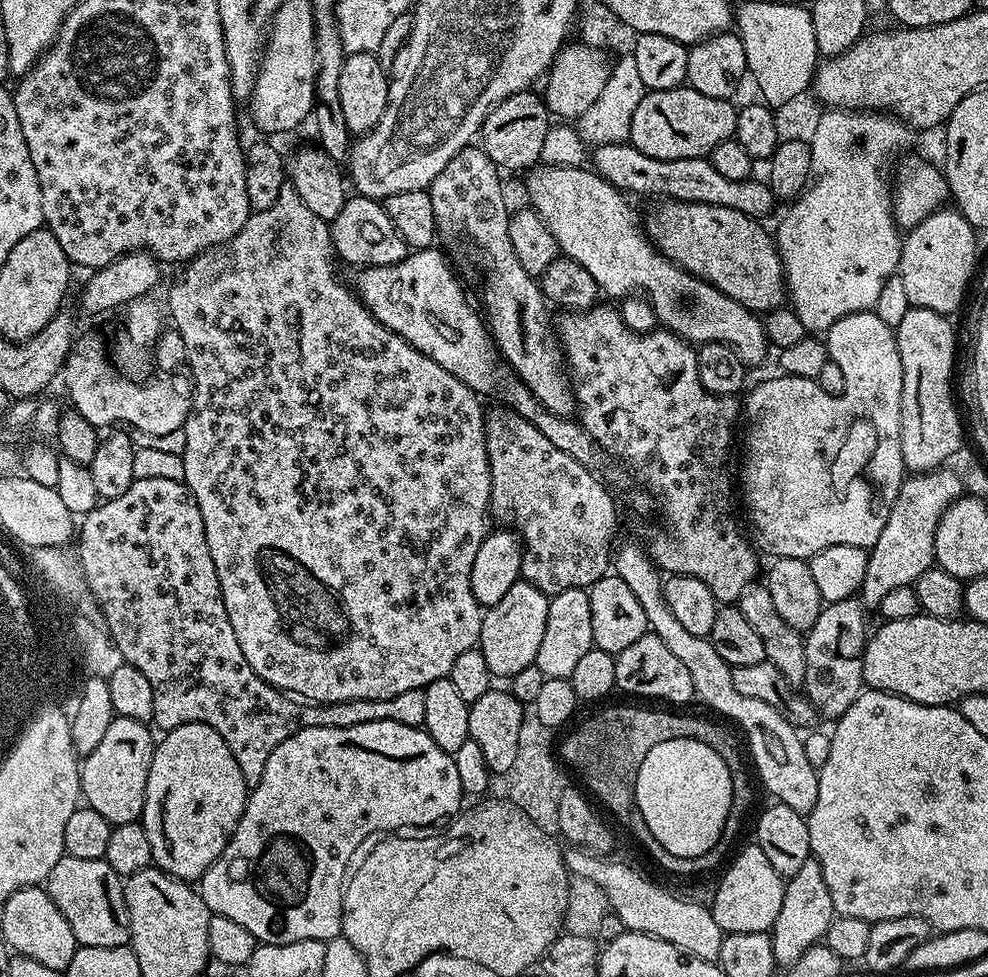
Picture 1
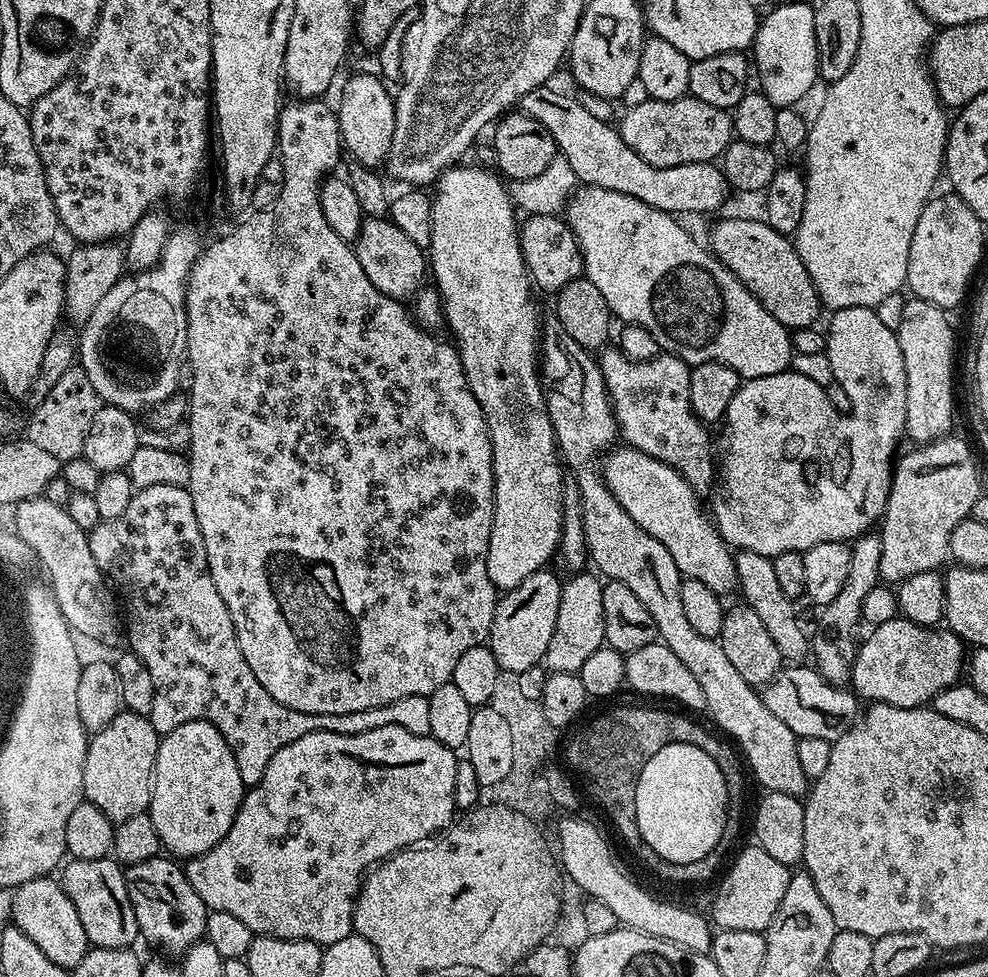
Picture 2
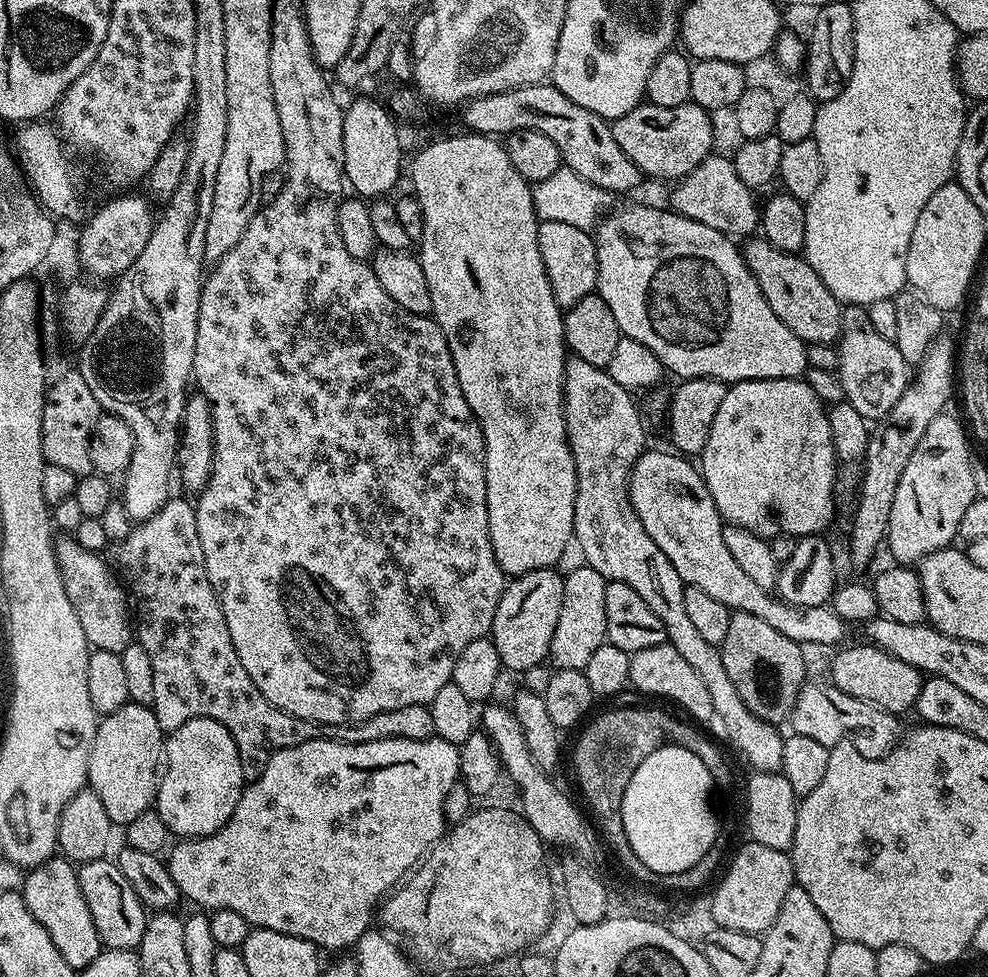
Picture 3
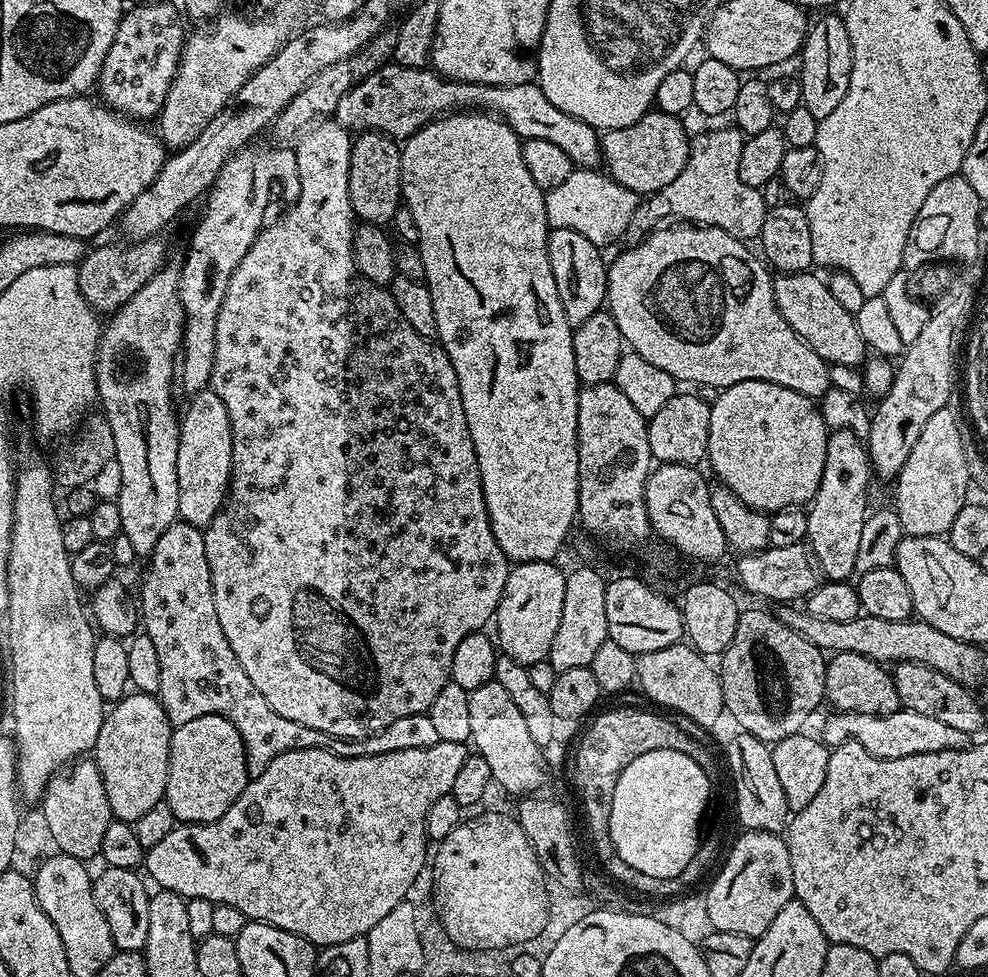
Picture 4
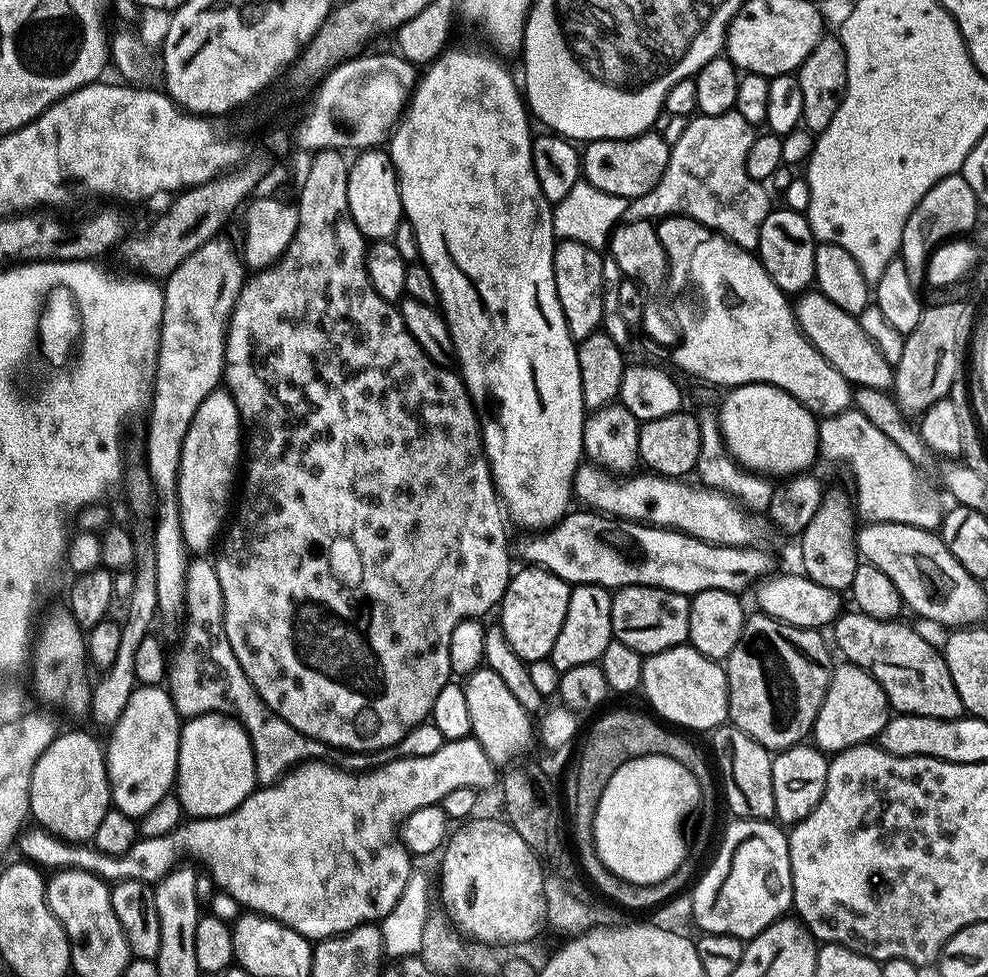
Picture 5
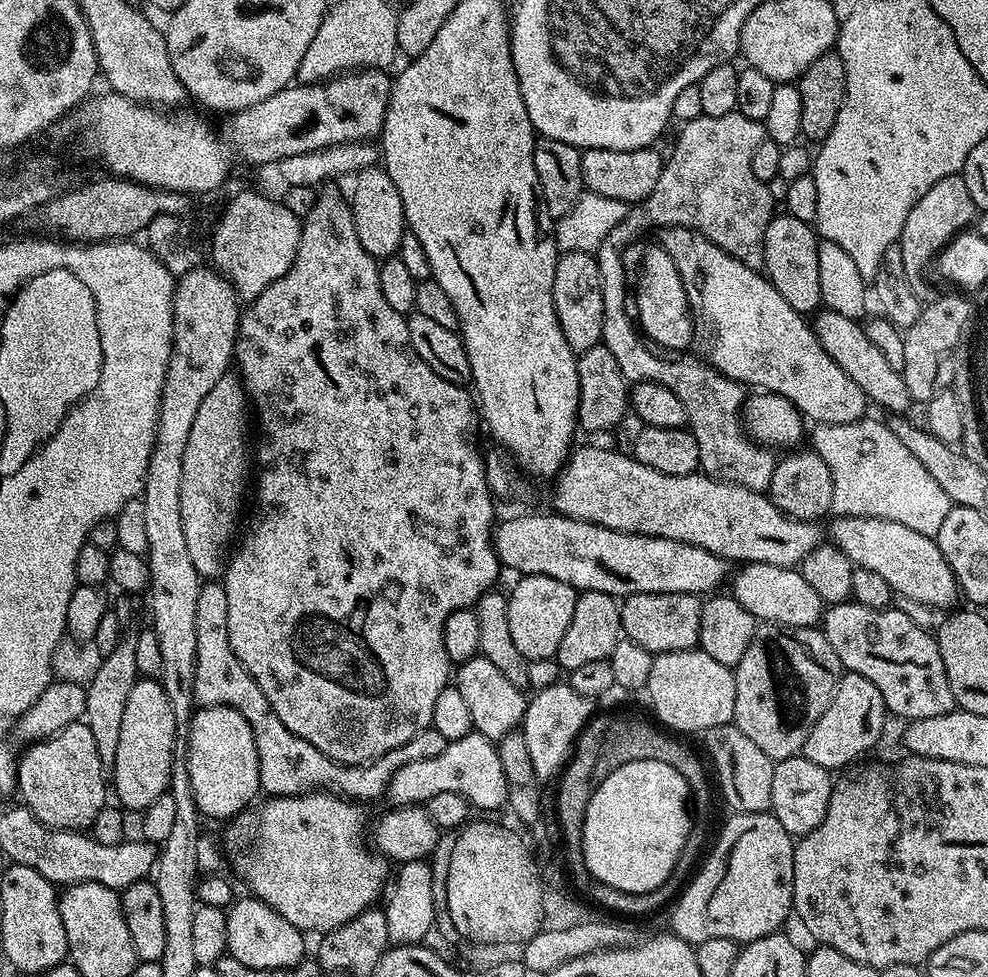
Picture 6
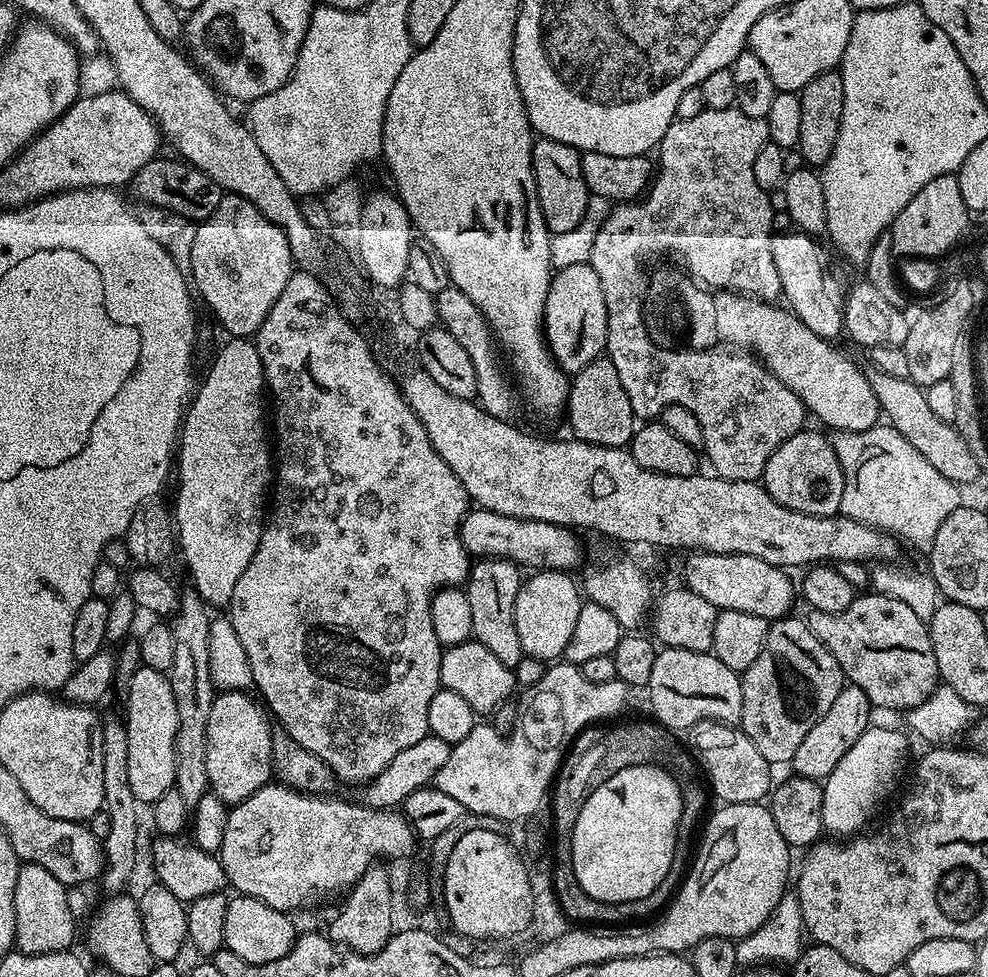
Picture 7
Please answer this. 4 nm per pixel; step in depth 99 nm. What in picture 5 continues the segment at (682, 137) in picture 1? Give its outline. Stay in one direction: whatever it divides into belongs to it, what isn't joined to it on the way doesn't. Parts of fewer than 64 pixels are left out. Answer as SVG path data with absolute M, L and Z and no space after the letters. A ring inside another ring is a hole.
M656 130L632 136L629 140L589 140L582 148L582 176L590 186L598 186L598 190L606 190L606 194L637 200L658 186L668 165L669 151L669 141L664 141Z

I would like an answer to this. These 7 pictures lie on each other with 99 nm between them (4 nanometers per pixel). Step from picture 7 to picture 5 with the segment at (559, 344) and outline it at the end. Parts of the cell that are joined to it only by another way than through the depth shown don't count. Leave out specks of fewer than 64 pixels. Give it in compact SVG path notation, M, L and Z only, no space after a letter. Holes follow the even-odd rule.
M560 240L554 250L554 282L558 290L558 302L562 302L562 314L573 340L579 342L594 334L604 322L604 262L605 257L599 251L582 242Z

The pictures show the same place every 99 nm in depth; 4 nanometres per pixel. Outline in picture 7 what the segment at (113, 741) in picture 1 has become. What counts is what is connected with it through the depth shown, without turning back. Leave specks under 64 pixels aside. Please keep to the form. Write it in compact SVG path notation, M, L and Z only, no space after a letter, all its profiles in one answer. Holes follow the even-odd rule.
M137 667L137 672L128 680L128 716L126 723L128 725L128 781L130 790L134 790L137 801L146 802L145 805L151 806L156 803L162 794L166 794L176 783L176 731L178 730L178 705L174 703L174 690L169 682L167 675L159 672L156 668Z

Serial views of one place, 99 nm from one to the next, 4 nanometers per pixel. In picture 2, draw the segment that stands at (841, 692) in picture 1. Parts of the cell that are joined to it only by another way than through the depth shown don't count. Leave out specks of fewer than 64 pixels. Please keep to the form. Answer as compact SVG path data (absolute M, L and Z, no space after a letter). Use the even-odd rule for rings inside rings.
M879 531L865 532L863 536L851 541L850 568L846 573L846 582L842 582L842 590L834 597L834 602L823 605L819 609L820 621L816 624L816 633L810 636L810 656L814 667L827 684L844 686L851 681L852 663L856 657L858 635L856 627L861 627L860 611L862 601L874 586L881 583L880 562L882 560L882 542Z

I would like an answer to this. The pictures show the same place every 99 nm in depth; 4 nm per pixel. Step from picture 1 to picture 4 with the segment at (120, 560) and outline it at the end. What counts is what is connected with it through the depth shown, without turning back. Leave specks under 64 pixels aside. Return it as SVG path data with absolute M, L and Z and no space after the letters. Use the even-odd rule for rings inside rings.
M177 522L171 524L164 534L158 538L151 556L147 557L148 569L140 580L140 612L143 635L154 642L158 654L159 681L158 699L162 710L166 710L166 718L173 728L190 722L194 716L221 716L226 718L242 734L244 753L248 763L249 777L262 774L266 766L278 754L286 754L299 748L322 748L325 745L339 756L373 756L374 754L390 754L394 750L418 750L426 746L440 743L438 733L431 724L427 712L406 714L402 718L390 722L377 733L370 734L361 740L343 740L322 734L322 730L310 730L310 726L302 726L298 722L290 722L290 718L282 718L282 714L274 714L270 710L270 702L254 690L254 682L246 678L246 670L242 670L242 662L234 658L234 650L230 650L230 642L226 642L226 634L222 634L222 622L218 622L218 610L214 610L214 590L210 582L210 566L206 562L206 546L204 533L192 524Z

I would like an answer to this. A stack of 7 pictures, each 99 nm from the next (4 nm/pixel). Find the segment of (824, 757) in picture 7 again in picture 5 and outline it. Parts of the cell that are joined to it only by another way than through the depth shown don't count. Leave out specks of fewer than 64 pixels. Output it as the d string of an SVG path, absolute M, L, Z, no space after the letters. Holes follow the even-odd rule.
M840 662L833 667L830 686L816 715L816 725L812 727L811 735L816 736L814 744L821 752L835 754L855 744L875 741L888 725L889 719L888 699L871 672L862 670L856 664Z

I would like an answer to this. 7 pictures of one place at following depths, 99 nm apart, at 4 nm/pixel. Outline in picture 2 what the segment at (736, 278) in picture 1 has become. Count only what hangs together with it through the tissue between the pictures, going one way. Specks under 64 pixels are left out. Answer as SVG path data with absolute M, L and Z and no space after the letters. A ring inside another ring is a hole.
M728 216L712 228L707 243L712 253L782 322L789 330L811 328L817 323L822 305L820 295L806 270L802 258L798 258L795 243L789 237L778 234L769 226L767 219L747 220L744 216Z

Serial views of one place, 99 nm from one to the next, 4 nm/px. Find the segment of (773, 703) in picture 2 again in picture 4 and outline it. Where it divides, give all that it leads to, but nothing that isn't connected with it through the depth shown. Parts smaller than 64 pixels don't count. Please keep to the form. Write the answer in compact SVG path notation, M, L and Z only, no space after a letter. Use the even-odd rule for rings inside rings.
M901 710L885 716L870 716L861 712L837 711L824 724L822 739L829 749L838 747L848 740L857 740L866 746L868 753L874 758L889 760L890 758L906 758L910 754L926 754L938 750L958 750L969 747L969 733L954 730L943 722L937 722L926 714L918 714Z

